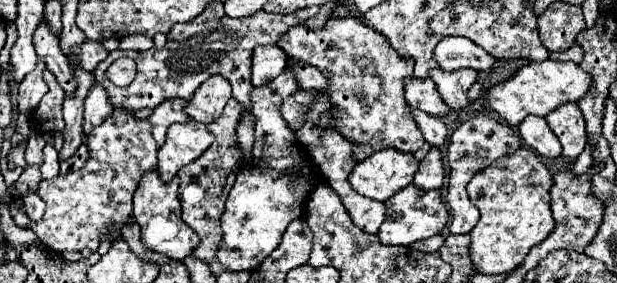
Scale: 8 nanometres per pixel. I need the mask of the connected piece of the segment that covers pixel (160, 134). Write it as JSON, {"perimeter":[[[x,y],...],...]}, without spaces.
{"perimeter":[[[168,99],[162,105],[158,105],[154,109],[154,113],[150,115],[150,123],[152,123],[152,135],[156,139],[158,145],[164,145],[166,141],[166,131],[172,123],[184,123],[190,117],[184,113],[184,105],[186,101],[180,99]]]}

